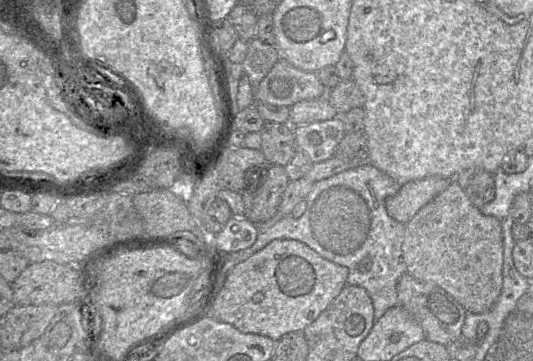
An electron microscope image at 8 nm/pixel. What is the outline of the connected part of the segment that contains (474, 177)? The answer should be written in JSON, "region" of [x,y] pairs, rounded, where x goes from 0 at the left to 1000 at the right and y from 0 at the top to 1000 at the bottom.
{"region":[[[882,465],[850,493],[886,562],[902,576],[929,546],[927,485],[901,465]]]}

